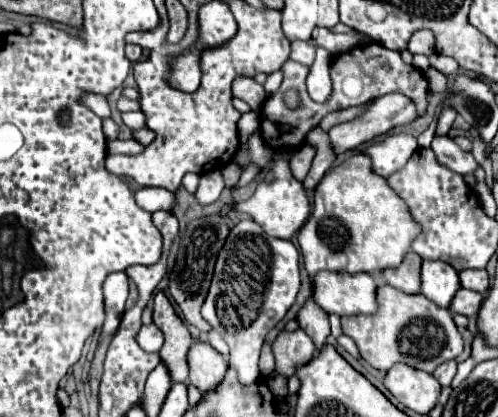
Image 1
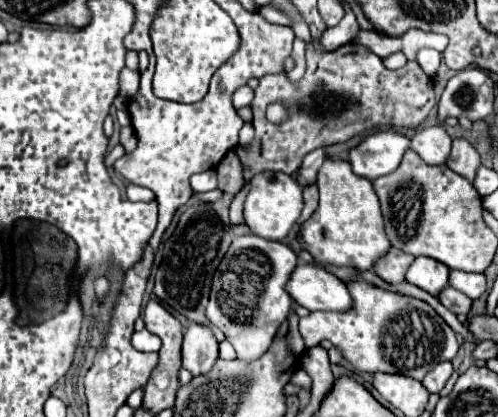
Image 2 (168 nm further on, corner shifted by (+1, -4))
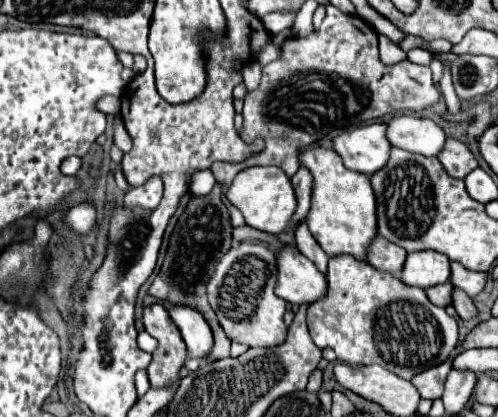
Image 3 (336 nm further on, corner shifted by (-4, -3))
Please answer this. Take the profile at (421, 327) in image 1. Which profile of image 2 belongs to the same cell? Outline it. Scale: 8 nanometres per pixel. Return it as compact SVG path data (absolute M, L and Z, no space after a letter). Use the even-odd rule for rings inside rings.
M355 279L347 285L355 301L353 309L345 313L311 313L299 319L299 331L307 347L329 339L357 371L399 373L419 381L437 363L451 361L457 355L459 341L453 329L427 303L379 289L363 279Z

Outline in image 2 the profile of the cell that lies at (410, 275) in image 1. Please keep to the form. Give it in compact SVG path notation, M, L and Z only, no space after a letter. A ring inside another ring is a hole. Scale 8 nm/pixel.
M391 247L389 253L383 255L383 257L375 263L373 271L375 271L383 281L395 285L395 283L403 283L403 281L405 281L405 273L407 273L407 269L409 269L409 265L411 265L413 261L415 261L413 255L401 253L401 249Z

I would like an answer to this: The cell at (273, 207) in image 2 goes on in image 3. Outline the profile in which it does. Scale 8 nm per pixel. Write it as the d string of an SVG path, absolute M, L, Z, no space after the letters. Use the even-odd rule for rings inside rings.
M258 166L242 170L230 184L226 198L242 212L248 226L268 234L280 234L284 228L288 228L290 218L296 210L296 196L290 178L276 166Z

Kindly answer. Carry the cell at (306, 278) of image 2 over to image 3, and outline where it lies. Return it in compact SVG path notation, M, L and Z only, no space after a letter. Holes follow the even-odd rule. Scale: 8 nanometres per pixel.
M296 246L278 248L274 254L278 256L276 296L290 304L312 304L326 294L326 276Z

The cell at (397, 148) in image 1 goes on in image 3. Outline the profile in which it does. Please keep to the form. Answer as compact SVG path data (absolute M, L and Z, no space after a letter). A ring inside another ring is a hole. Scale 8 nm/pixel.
M382 122L342 132L332 140L332 146L346 168L366 176L386 166L392 148L386 140L386 124Z

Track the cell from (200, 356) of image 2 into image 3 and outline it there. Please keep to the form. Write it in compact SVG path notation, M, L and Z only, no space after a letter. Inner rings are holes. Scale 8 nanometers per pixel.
M170 306L168 314L170 314L172 322L178 326L182 340L188 346L188 356L204 360L206 354L212 350L214 338L212 338L212 330L206 324L206 320L202 318L202 314L194 308L186 308L186 306Z

